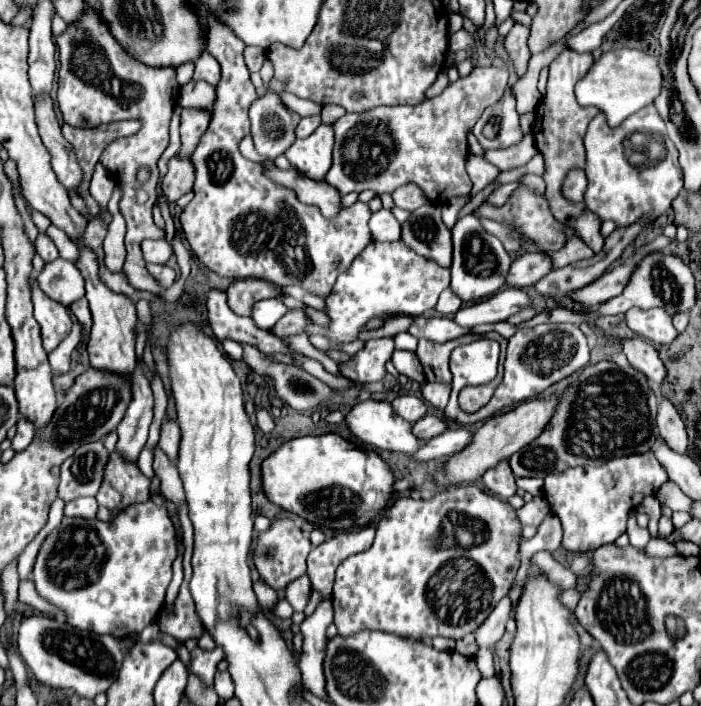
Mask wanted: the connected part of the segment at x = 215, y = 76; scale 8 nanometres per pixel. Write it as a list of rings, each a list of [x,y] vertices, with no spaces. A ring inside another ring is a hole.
[[[203,52],[197,60],[195,60],[195,74],[193,74],[193,80],[195,82],[207,82],[211,86],[217,86],[219,80],[221,80],[221,68],[219,68],[219,62],[209,54],[209,52]]]

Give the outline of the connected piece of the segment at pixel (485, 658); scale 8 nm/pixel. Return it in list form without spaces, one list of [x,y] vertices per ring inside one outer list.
[[[479,650],[479,652],[475,654],[475,660],[477,660],[477,666],[479,666],[479,670],[481,670],[481,674],[483,674],[485,678],[495,676],[493,654],[491,654],[491,650]]]

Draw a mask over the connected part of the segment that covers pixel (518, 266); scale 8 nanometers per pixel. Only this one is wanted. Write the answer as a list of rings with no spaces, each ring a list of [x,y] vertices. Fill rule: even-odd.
[[[525,252],[519,256],[505,276],[505,284],[513,288],[533,286],[541,276],[551,270],[551,260],[543,252]]]

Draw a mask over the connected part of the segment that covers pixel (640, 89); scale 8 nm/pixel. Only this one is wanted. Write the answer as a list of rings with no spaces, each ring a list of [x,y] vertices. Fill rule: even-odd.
[[[619,48],[605,52],[589,70],[589,74],[575,86],[575,96],[581,106],[597,106],[609,120],[609,126],[619,126],[627,116],[651,106],[661,94],[663,74],[659,58],[641,50]]]

